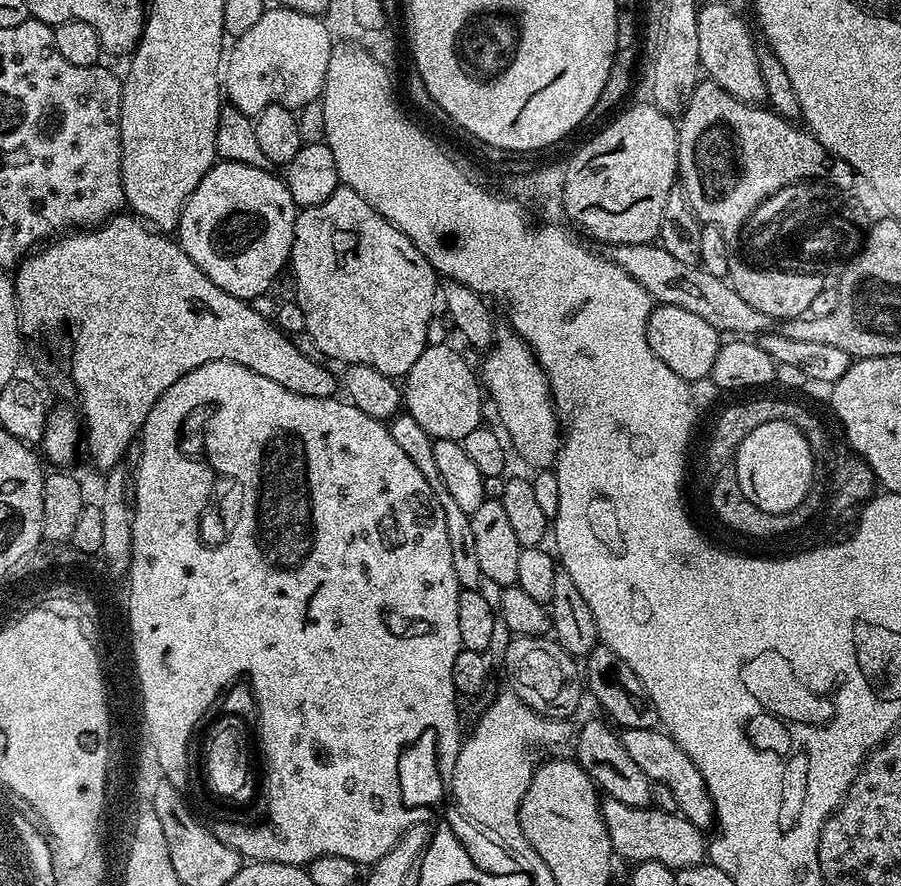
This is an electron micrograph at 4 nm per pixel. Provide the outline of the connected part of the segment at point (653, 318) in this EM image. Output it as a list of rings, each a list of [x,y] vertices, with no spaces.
[[[656,304],[648,319],[648,341],[650,350],[674,370],[683,380],[697,382],[707,381],[712,374],[714,358],[718,358],[718,350],[722,343],[721,333],[716,331],[706,318],[698,318],[698,314],[690,314],[690,310],[682,310],[682,306]]]

